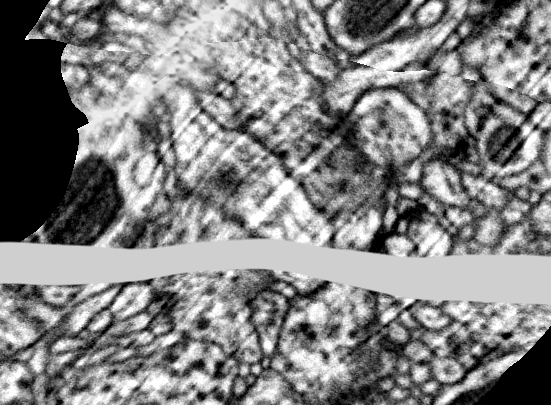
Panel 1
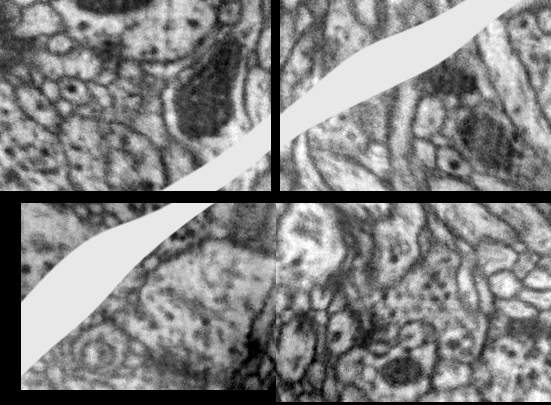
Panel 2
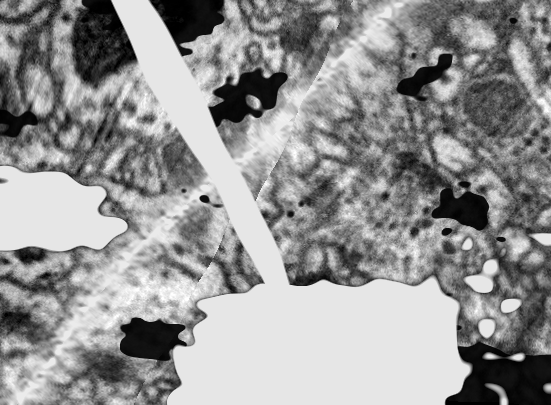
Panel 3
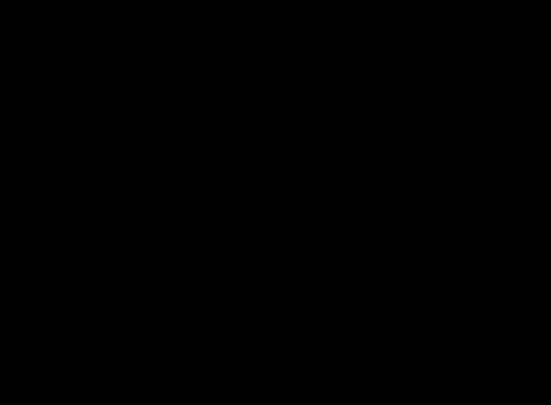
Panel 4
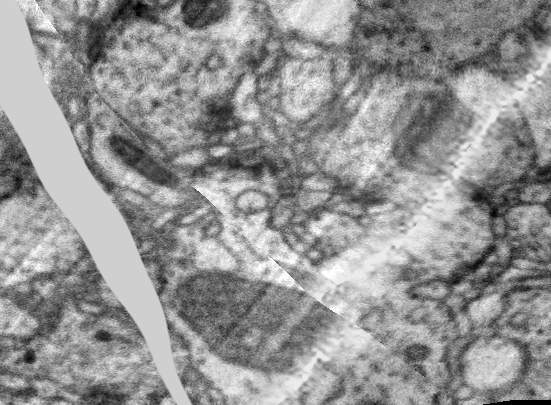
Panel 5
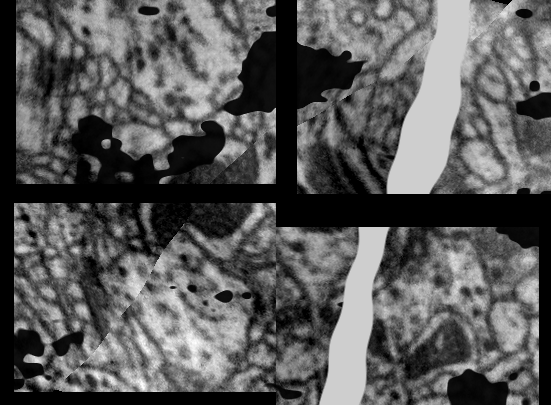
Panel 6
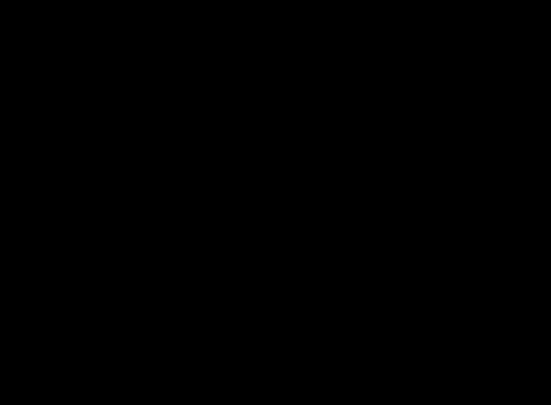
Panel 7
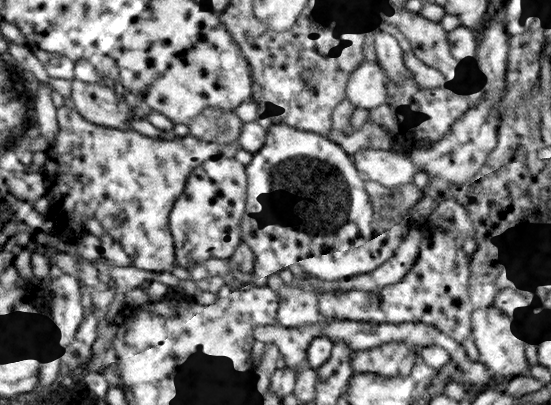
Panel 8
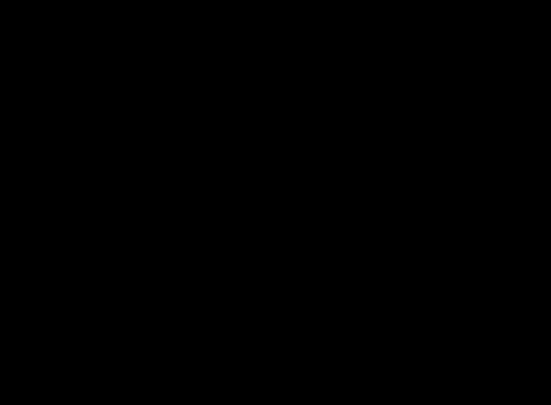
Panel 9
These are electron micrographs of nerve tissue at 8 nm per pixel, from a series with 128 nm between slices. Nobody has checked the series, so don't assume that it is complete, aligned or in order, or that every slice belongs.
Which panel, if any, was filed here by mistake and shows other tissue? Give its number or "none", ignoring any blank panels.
5

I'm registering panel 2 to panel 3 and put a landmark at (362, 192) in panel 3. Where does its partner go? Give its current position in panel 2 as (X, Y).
(352, 221)

